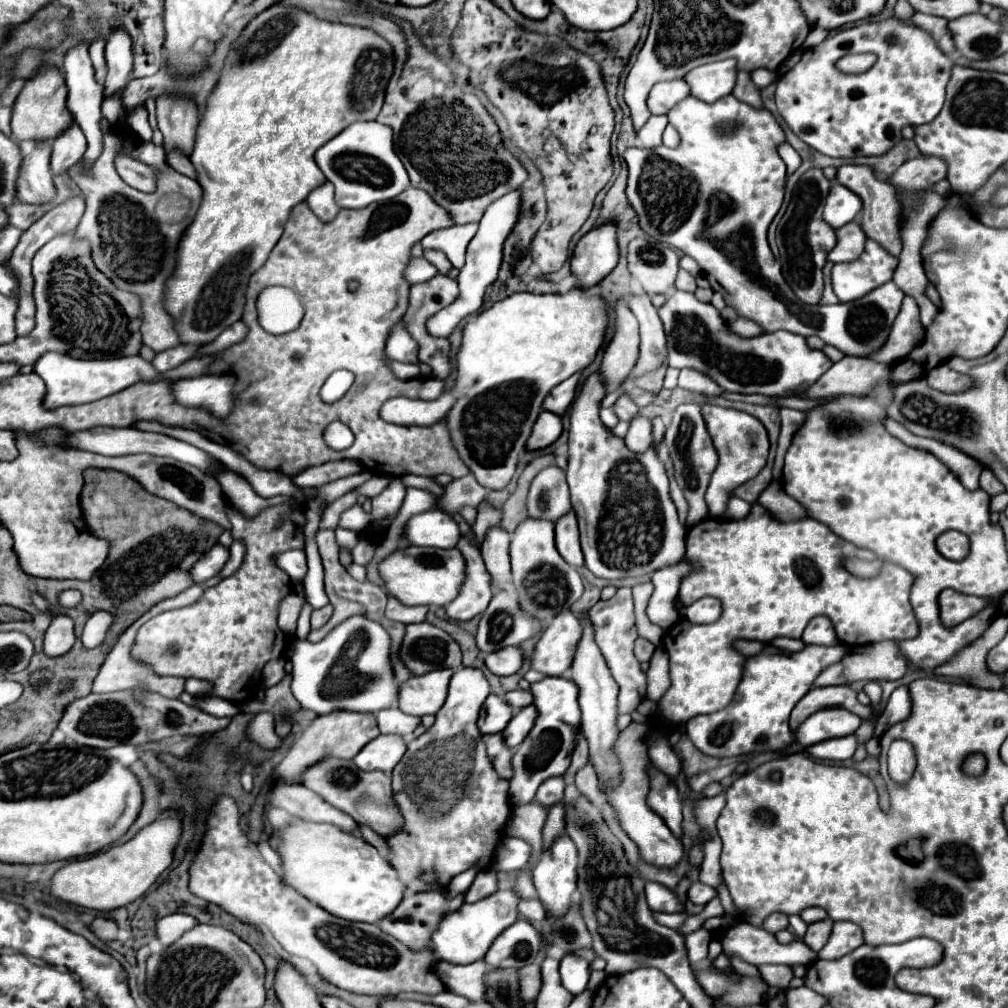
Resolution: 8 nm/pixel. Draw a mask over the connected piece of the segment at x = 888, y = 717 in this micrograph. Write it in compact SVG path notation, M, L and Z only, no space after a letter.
M895 690L888 699L881 715L878 718L878 738L880 738L892 725L905 721L911 712L911 699L909 692Z

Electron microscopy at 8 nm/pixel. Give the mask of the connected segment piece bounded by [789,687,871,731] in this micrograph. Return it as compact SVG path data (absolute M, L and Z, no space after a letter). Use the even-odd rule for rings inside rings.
M815 687L793 707L789 721L791 731L797 731L797 727L809 715L825 707L845 707L847 711L859 715L861 719L871 717L871 709L857 701L857 693L851 687Z

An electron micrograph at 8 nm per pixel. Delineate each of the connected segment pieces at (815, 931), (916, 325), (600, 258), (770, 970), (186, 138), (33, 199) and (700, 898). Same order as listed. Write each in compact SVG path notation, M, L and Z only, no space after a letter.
M825 919L825 921L817 921L813 925L807 927L807 933L803 935L803 943L807 947L811 947L813 951L819 951L825 941L829 939L829 933L831 933L831 927L833 927L833 921L831 919Z
M905 295L901 311L895 319L887 343L871 357L875 361L892 364L901 361L919 345L925 337L925 327L919 321L919 309L913 297Z
M615 221L593 227L579 239L571 257L571 271L577 275L577 285L593 287L607 277L619 261L617 225Z
M759 965L757 969L767 985L783 991L789 987L789 981L793 979L793 971L789 965Z
M157 99L157 121L165 137L165 153L181 151L189 157L195 145L195 129L199 115L191 99Z
M37 141L31 155L23 159L21 173L17 179L19 201L29 205L43 205L55 197L53 173L49 169L49 143Z
M693 883L691 887L689 887L689 891L687 891L687 899L691 901L691 903L695 903L695 905L707 905L713 897L715 897L717 893L711 889L711 887L707 887L707 885L703 885L703 883Z

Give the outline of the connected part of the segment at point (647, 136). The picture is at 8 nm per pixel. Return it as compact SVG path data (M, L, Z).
M653 115L653 117L649 117L647 125L643 125L639 129L639 133L637 133L639 135L639 143L643 147L659 147L665 125L667 125L667 117L665 115Z

